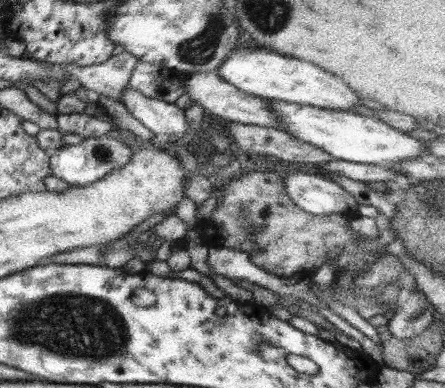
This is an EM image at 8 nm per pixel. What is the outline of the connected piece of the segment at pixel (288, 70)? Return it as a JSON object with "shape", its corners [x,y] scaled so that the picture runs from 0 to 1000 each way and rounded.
{"shape":[[[584,121],[571,129],[528,126],[508,157],[485,175],[485,186],[535,232],[598,258],[715,273],[728,284],[778,284],[778,289],[787,289],[796,273],[809,273],[811,250],[782,227],[760,196],[746,196],[697,160],[674,160],[665,149],[647,149],[613,131],[602,134]]]}

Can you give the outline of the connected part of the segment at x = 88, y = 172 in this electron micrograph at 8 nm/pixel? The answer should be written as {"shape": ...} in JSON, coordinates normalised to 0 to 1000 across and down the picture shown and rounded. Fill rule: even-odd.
{"shape":[[[243,348],[216,356],[189,358],[175,371],[146,374],[130,384],[112,407],[110,428],[115,448],[137,459],[160,479],[198,479],[220,461],[234,459],[247,438],[265,438],[285,428],[299,407],[301,387],[274,363],[265,363]]]}

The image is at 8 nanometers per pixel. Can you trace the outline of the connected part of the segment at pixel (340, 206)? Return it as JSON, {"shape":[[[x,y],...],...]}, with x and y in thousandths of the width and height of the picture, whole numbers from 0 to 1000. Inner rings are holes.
{"shape":[[[654,436],[636,456],[656,521],[697,552],[775,549],[807,531],[796,505],[730,451]]]}

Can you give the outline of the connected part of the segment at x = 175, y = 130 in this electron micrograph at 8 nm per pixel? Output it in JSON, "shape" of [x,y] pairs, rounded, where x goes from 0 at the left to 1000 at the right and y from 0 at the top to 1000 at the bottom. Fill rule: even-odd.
{"shape":[[[288,227],[270,265],[346,345],[366,348],[382,361],[418,351],[427,320],[413,296],[416,284],[371,258],[330,253],[324,242]]]}

